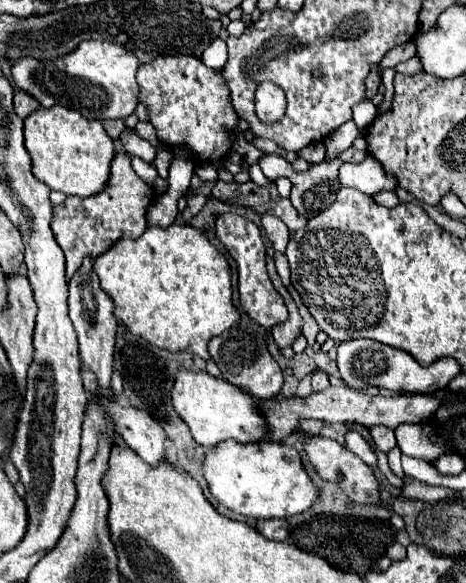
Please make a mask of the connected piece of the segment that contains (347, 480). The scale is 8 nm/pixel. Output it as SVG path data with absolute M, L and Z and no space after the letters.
M312 437L304 441L304 449L308 453L310 463L316 467L318 475L326 481L336 481L342 491L350 497L350 501L358 505L380 505L380 481L376 479L374 471L354 453L350 453L344 445L340 445L334 439L322 439L322 437Z

